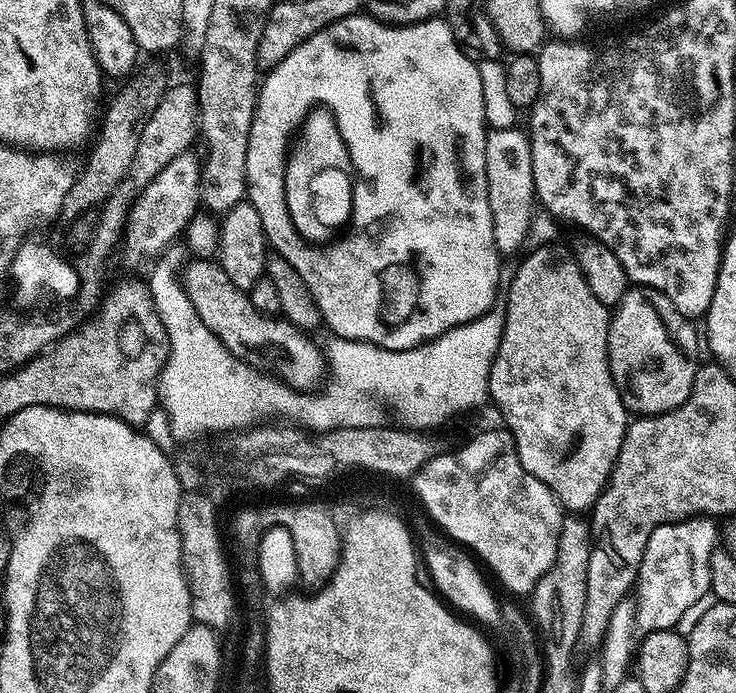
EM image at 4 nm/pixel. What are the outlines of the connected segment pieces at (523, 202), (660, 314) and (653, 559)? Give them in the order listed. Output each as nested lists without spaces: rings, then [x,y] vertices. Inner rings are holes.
[[[513,126],[491,129],[486,138],[486,182],[490,198],[490,214],[494,222],[494,242],[501,257],[512,256],[528,240],[532,228],[532,215],[538,212],[532,142],[527,131]]]
[[[629,287],[608,321],[608,365],[625,408],[637,417],[674,410],[690,398],[698,367],[695,323],[653,288]]]
[[[692,516],[673,524],[663,524],[650,534],[642,554],[640,575],[635,585],[636,627],[641,633],[675,629],[690,606],[710,592],[710,558],[717,551],[715,519]]]

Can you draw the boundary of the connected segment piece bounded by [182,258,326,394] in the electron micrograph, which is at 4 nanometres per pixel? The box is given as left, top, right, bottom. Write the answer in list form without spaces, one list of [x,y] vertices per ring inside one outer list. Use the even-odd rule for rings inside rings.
[[[208,258],[193,259],[193,264],[182,274],[184,292],[190,298],[198,318],[206,322],[206,330],[213,332],[239,360],[253,365],[275,378],[293,392],[312,394],[326,380],[326,356],[319,352],[303,331],[285,318],[264,316],[250,302],[245,289],[234,286],[219,263]],[[213,262],[213,264],[211,264]]]

